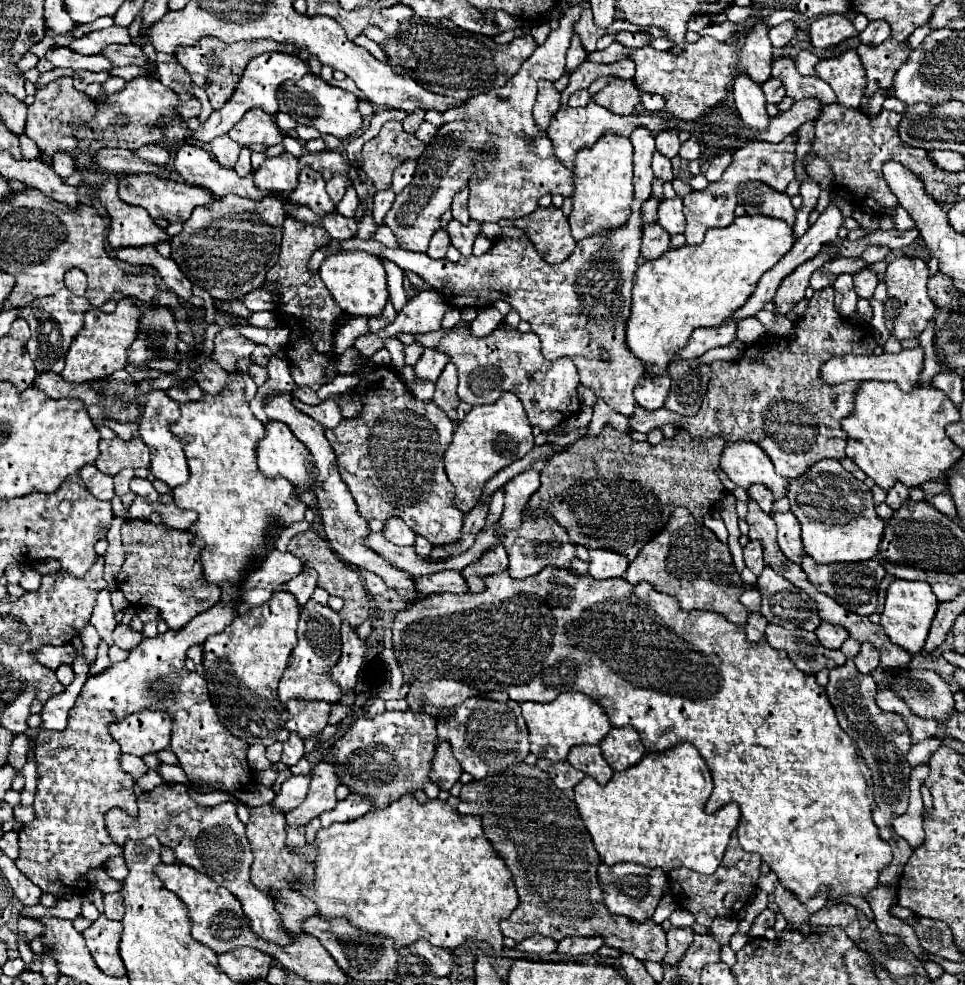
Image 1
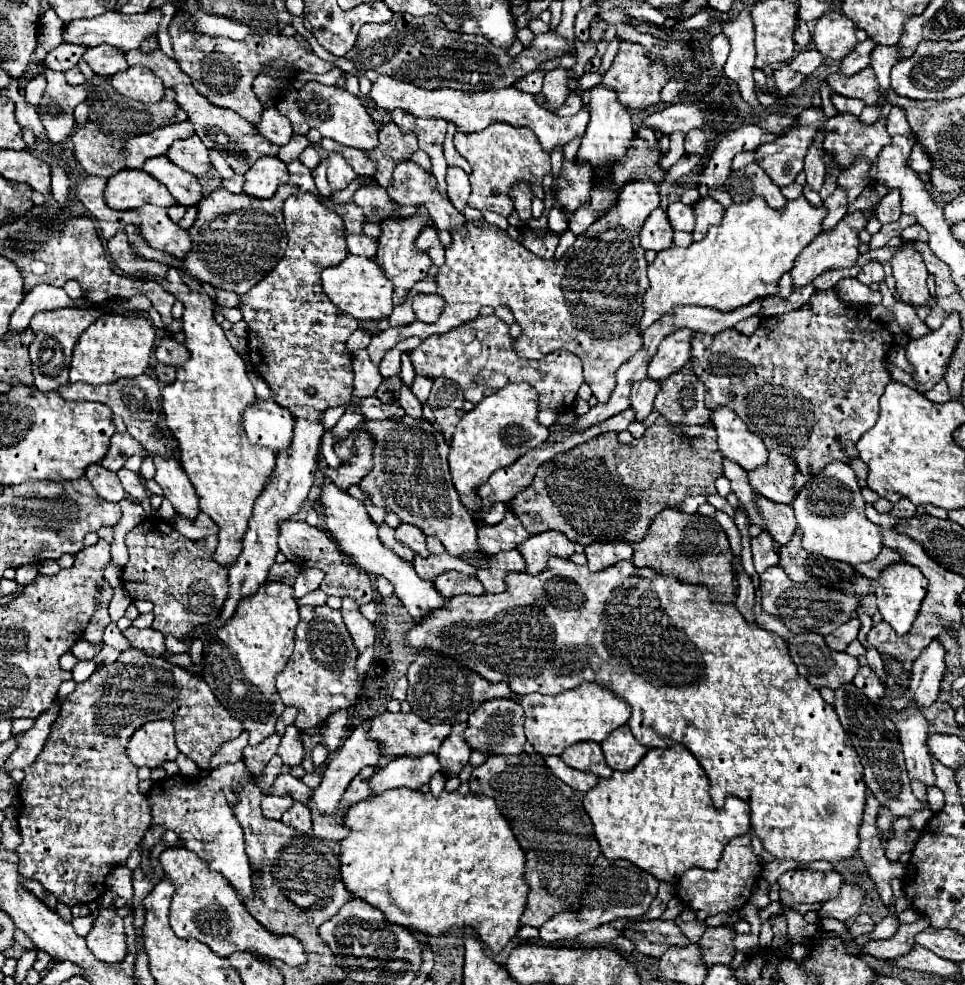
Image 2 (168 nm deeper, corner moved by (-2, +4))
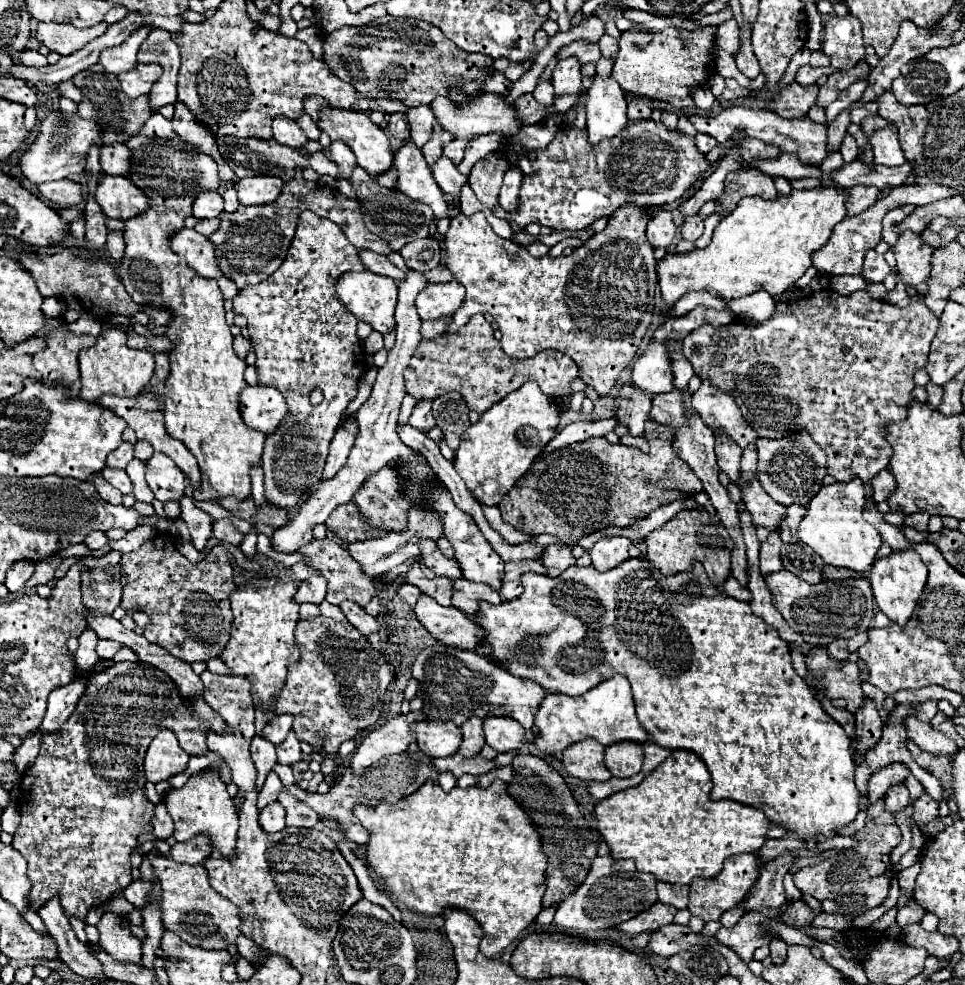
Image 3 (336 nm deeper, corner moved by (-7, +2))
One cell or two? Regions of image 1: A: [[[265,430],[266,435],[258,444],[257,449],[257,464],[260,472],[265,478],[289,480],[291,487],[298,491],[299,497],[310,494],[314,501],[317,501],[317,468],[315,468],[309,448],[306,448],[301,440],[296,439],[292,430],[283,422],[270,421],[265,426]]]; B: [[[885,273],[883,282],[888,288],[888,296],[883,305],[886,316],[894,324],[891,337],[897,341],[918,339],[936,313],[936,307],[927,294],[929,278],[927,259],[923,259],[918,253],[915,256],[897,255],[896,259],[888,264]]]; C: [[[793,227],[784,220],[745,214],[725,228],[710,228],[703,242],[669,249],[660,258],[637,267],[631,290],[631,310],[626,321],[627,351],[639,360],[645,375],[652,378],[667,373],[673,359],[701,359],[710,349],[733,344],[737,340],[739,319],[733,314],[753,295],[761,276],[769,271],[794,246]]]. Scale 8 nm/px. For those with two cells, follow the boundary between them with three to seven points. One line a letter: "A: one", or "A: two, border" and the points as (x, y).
A: one
B: one
C: two, border (732, 317), (717, 326), (696, 328), (675, 358)

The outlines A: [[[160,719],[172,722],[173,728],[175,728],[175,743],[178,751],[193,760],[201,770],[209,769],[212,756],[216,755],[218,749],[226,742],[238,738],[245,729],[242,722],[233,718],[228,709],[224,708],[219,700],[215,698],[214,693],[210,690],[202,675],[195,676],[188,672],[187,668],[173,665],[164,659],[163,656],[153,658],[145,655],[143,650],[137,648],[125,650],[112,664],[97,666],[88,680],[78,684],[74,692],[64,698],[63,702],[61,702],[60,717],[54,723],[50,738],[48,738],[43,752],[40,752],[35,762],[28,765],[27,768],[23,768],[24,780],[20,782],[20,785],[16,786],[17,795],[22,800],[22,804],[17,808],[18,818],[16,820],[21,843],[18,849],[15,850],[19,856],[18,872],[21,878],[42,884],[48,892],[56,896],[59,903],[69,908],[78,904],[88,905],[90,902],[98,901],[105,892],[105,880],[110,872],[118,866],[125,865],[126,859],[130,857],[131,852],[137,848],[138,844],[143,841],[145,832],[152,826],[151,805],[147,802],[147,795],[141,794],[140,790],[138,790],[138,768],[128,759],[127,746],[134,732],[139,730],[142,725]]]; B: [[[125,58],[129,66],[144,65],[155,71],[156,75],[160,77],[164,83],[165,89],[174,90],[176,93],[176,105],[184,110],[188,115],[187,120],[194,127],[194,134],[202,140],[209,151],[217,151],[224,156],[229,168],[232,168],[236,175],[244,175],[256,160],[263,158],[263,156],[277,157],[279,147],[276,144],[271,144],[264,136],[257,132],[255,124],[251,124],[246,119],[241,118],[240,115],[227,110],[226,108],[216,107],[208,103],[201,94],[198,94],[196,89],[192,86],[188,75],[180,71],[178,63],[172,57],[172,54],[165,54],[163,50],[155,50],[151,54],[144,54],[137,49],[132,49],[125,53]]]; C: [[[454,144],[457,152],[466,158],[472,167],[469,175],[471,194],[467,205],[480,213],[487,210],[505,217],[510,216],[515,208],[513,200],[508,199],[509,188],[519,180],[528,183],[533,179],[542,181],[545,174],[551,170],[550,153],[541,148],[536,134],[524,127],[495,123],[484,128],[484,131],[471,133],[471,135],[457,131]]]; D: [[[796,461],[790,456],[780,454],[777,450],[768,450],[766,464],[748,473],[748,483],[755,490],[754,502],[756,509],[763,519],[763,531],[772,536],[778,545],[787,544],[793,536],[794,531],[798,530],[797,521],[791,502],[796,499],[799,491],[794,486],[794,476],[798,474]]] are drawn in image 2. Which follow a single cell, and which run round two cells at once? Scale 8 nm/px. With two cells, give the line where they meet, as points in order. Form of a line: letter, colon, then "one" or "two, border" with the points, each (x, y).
A: one
B: one
C: one
D: two, border (755, 492), (758, 491), (772, 501), (790, 504)

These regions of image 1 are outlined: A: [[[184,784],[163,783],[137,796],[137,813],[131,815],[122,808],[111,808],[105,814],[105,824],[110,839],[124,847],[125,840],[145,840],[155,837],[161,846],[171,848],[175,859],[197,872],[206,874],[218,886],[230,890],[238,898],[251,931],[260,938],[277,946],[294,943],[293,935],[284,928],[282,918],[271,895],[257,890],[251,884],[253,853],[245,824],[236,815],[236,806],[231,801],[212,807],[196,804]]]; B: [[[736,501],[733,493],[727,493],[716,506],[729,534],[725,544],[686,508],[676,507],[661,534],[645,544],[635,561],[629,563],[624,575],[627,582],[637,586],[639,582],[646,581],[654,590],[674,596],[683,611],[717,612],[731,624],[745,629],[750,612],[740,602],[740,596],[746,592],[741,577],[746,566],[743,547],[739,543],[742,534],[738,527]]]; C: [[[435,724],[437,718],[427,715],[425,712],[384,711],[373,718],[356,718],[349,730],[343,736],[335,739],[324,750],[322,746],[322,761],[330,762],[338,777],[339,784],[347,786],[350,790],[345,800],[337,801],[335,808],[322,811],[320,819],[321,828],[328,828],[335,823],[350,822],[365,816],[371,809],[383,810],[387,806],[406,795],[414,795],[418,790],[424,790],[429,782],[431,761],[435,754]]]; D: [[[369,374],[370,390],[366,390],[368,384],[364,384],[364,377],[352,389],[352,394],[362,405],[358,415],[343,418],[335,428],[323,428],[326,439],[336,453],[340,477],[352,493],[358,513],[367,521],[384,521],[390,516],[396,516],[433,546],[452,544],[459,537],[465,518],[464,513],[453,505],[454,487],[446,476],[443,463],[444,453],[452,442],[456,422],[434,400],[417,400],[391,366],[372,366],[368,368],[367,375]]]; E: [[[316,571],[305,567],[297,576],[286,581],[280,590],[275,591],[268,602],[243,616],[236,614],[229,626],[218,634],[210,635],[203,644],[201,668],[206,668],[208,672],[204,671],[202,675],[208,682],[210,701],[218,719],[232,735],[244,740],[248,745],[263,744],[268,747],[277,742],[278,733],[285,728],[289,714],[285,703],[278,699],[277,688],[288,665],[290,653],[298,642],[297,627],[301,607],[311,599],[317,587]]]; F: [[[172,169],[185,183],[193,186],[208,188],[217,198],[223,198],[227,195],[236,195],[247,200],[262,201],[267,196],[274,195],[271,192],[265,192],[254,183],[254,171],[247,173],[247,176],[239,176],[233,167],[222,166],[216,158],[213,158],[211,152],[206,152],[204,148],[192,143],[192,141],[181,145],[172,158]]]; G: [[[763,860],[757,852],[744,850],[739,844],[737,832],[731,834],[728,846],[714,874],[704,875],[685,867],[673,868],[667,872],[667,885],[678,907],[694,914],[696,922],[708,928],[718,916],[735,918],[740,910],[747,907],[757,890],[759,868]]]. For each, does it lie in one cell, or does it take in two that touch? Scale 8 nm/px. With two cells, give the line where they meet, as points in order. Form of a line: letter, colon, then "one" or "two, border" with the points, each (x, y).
A: one
B: two, border (727, 543), (727, 549), (730, 552), (735, 570), (740, 575)
C: two, border (351, 793), (369, 798), (372, 801), (373, 808)
D: one
E: two, border (282, 588), (287, 590), (301, 606)
F: one
G: one

